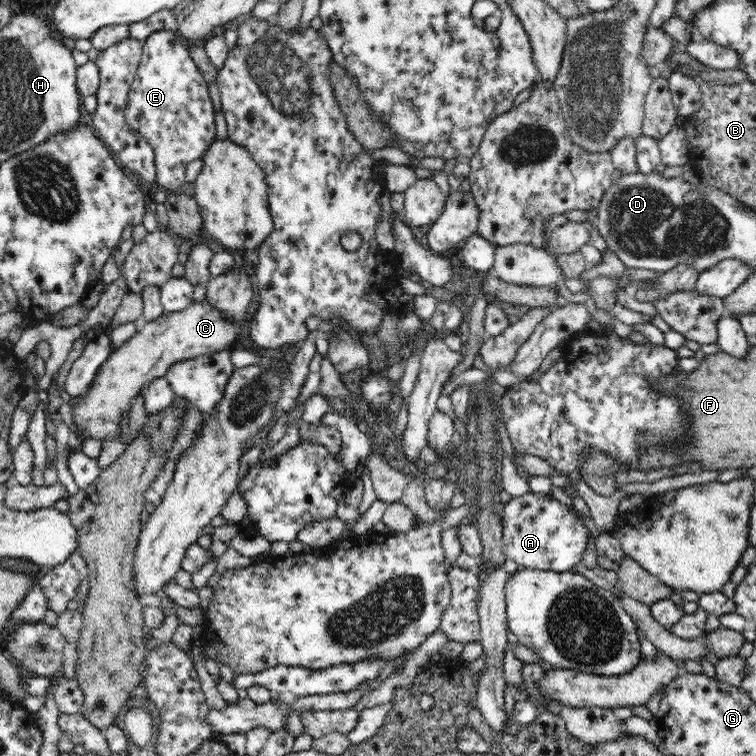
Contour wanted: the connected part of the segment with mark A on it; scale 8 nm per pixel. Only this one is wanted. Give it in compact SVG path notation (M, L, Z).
M544 493L512 497L503 504L503 551L520 567L568 572L580 564L588 546L588 528L574 509Z

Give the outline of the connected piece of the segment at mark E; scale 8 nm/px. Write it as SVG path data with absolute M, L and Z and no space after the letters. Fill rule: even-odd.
M159 30L143 43L140 64L130 84L124 119L128 127L146 138L153 147L156 182L169 192L185 184L186 166L201 158L216 140L215 110L208 93L208 82L198 70L189 48L182 45L175 31Z

